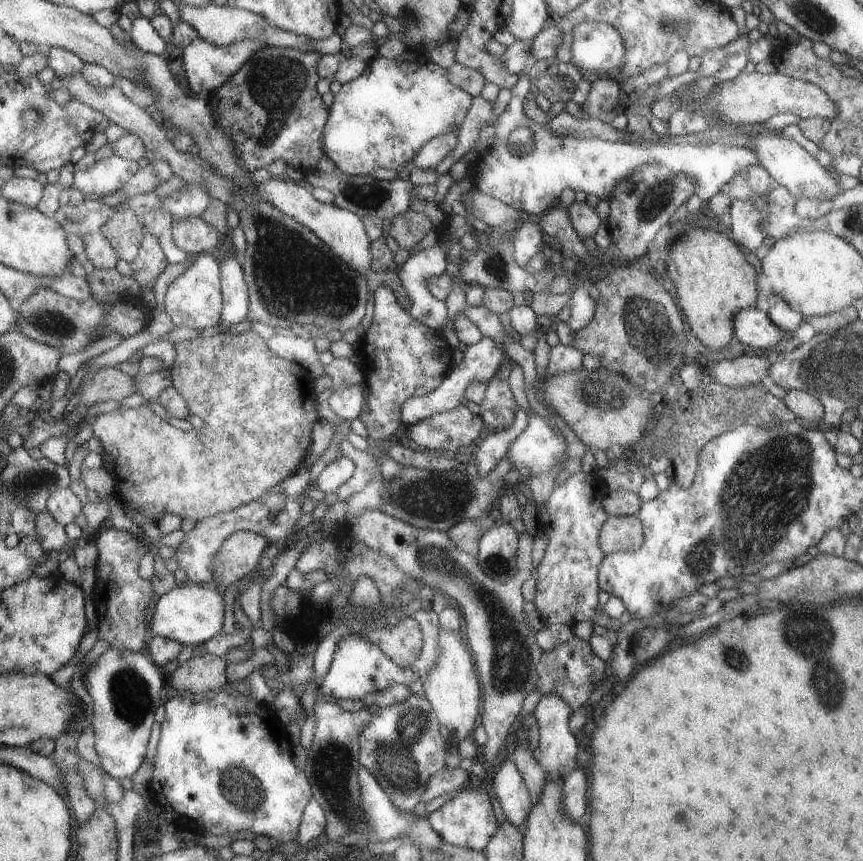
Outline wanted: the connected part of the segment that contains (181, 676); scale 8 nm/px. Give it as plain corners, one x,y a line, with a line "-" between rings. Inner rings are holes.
216,654
191,656
171,675
172,686
181,692
212,695
220,686
227,684
227,664
225,657

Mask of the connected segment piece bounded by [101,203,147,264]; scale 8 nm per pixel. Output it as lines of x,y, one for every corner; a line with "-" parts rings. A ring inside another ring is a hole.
131,204
119,205
116,214
105,222
101,230
118,252
119,259
129,264
139,257
143,236
147,233

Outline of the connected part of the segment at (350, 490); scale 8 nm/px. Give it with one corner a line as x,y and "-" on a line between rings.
343,440
339,445
340,450
343,455
349,456
357,464
357,468
353,478
349,478
343,486
339,486
335,492
338,496
338,500
347,501
351,495
356,495
361,492
373,476
381,474
381,466
377,462
377,458
369,452
362,452
361,450
354,448
353,444
349,440

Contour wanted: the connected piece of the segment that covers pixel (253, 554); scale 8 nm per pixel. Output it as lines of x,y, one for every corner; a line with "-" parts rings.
239,531
229,536
213,558
214,586
223,591
260,569
259,562
270,543
268,538
253,531

